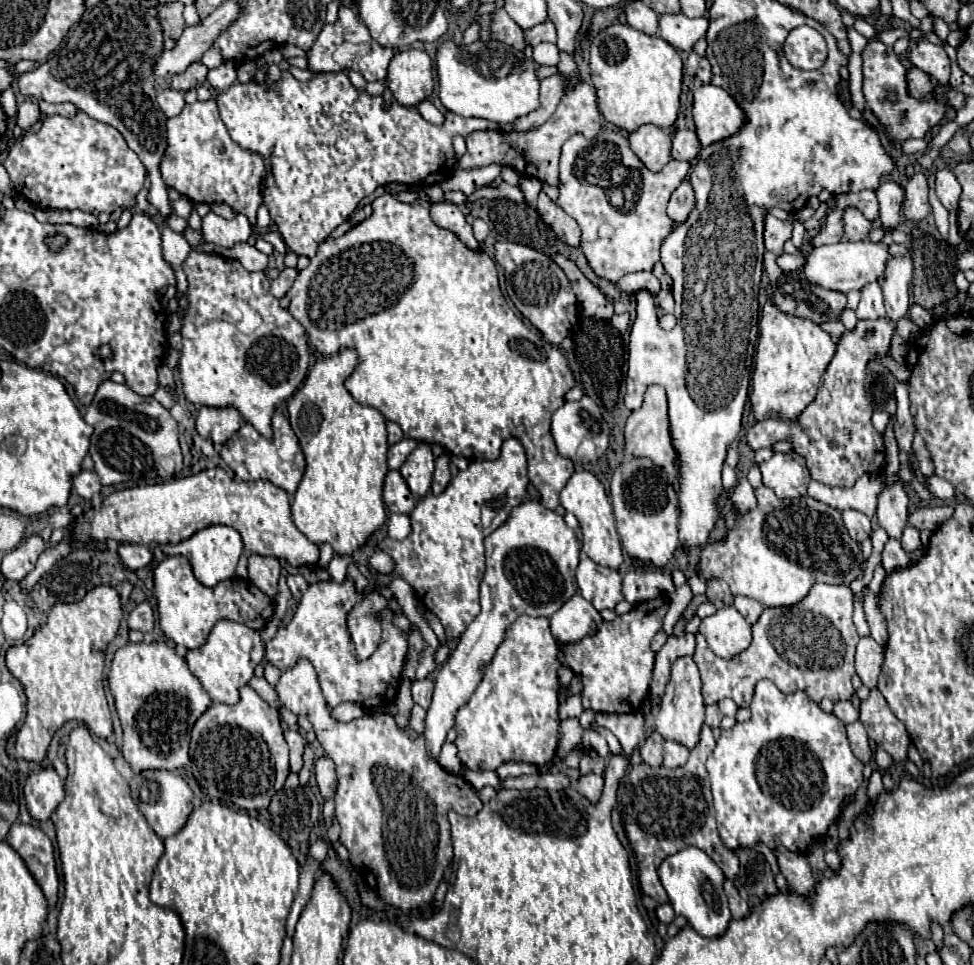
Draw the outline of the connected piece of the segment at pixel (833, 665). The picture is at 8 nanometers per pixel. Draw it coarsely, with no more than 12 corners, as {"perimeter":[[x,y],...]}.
{"perimeter":[[848,585],[764,609],[734,659],[696,635],[704,703],[750,707],[758,679],[852,699]]}

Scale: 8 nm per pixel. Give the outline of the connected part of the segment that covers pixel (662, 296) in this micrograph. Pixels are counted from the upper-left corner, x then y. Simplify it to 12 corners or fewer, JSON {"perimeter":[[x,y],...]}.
{"perimeter":[[661,289],[657,304],[666,313],[674,313],[670,290]]}

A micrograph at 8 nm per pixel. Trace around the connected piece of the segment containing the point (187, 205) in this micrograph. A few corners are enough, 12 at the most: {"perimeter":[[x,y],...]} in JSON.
{"perimeter":[[186,197],[172,201],[176,215],[188,219],[194,210],[193,203]]}

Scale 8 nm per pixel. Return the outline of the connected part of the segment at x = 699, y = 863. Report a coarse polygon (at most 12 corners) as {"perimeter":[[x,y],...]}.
{"perimeter":[[698,847],[658,865],[676,915],[718,937],[730,917],[724,873]]}

